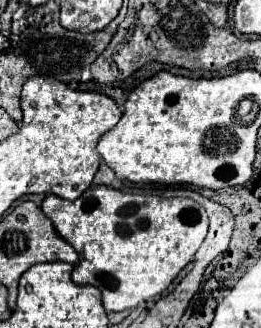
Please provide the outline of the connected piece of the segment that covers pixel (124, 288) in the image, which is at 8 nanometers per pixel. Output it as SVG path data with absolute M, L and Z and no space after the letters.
M105 185L87 189L75 201L65 201L65 199L59 199L57 195L47 195L41 209L53 221L57 233L67 243L71 243L79 253L79 263L73 267L73 281L77 285L97 287L103 293L103 305L107 311L133 309L139 303L155 295L161 295L171 285L171 281L179 275L179 271L193 259L209 229L209 219L205 209L193 199L129 195Z

